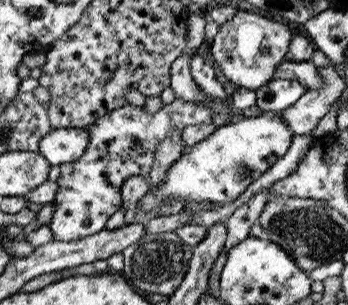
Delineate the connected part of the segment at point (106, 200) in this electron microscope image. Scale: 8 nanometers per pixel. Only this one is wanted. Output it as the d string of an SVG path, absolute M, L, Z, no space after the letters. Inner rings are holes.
M180 97L163 104L153 114L149 114L144 106L126 103L100 117L86 128L90 140L83 155L77 161L59 164L57 197L53 203L57 208L48 223L54 239L78 240L103 230L106 221L122 208L120 195L125 180L135 175L147 177L152 170L158 145L174 131L206 123L220 128L237 119L235 114L218 114L207 104L198 104Z

